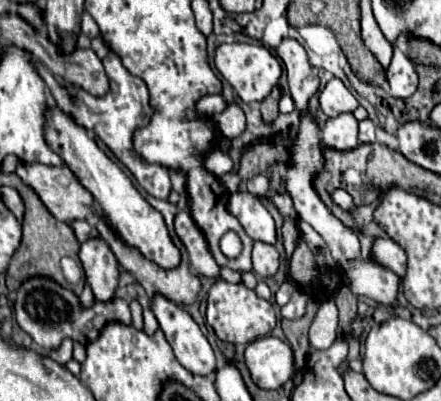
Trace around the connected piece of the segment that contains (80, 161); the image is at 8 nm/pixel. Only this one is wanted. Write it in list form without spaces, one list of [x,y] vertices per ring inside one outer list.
[[[55,108],[55,110],[47,110],[45,134],[47,134],[49,146],[65,160],[65,164],[75,172],[79,182],[93,194],[95,202],[105,212],[107,220],[115,226],[123,242],[137,248],[145,258],[153,260],[161,268],[175,268],[181,256],[179,256],[177,246],[169,238],[163,216],[155,208],[149,206],[149,202],[137,192],[137,188],[121,172],[121,168],[113,160],[107,158],[107,154],[95,144],[93,138],[89,138],[87,130],[83,126],[77,126],[71,116]]]

